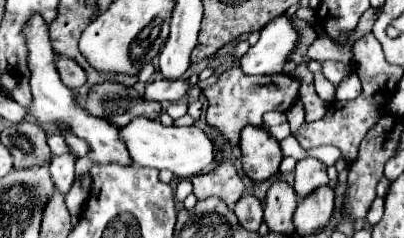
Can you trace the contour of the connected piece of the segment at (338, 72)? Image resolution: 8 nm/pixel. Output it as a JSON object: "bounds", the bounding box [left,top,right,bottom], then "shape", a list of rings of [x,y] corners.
{"bounds":[321,63,349,87],"shape":[[[321,63],[321,71],[323,75],[337,87],[341,83],[341,79],[349,73],[349,69],[345,65],[339,65],[339,63]]]}

